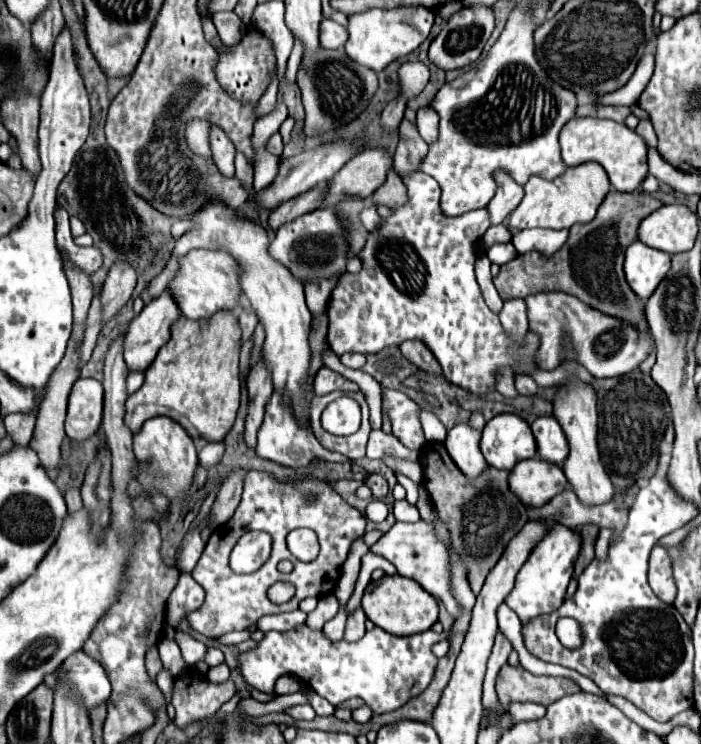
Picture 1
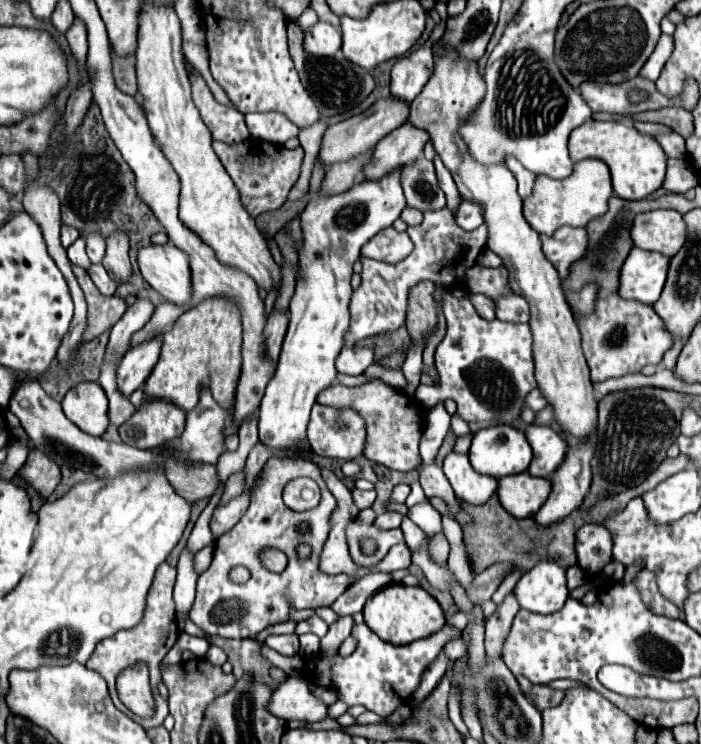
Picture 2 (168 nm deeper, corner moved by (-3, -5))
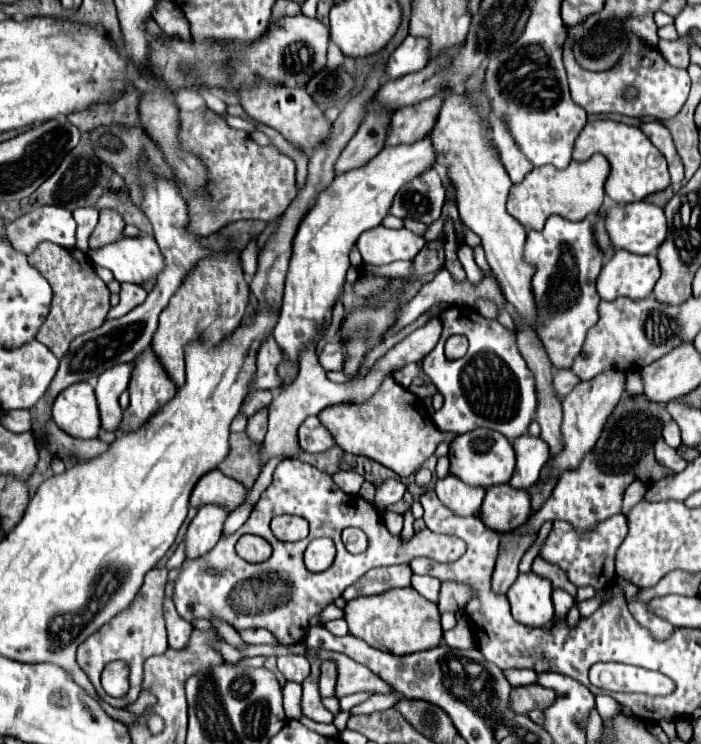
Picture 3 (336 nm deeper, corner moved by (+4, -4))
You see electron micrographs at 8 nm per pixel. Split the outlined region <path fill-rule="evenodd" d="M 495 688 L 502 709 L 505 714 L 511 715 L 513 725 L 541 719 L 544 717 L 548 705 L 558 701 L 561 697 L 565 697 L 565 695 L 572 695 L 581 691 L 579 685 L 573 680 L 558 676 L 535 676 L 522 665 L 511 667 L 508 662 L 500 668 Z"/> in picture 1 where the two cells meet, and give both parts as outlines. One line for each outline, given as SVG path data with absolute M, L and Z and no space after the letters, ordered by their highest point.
M508 662L500 668L495 688L504 711L512 702L534 702L548 708L561 697L581 691L573 680L535 676L522 665L511 667Z
M512 702L505 714L511 715L513 725L517 725L517 723L541 719L546 711L547 708L534 702Z

